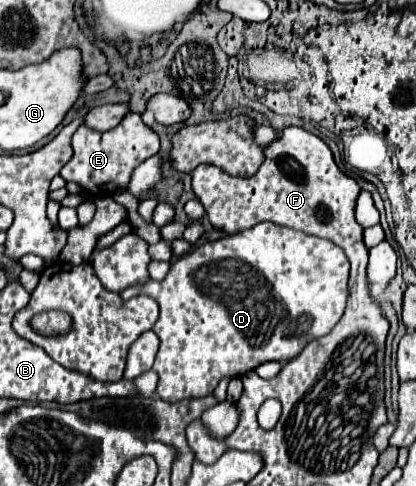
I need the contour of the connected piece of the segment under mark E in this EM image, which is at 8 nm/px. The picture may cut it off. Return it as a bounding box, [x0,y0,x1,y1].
[59,112,159,196]

